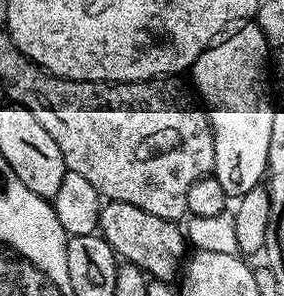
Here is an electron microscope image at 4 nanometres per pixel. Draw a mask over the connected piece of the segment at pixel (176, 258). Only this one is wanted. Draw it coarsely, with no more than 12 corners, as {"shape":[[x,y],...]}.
{"shape":[[106,201],[97,229],[118,259],[176,279],[187,239],[177,222]]}

